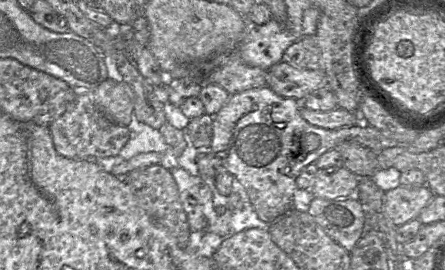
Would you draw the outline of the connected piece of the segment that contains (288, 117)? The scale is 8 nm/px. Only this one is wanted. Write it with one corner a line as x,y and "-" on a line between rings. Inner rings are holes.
263,86
230,95
226,104
212,117
213,135
210,151
220,159
223,167
244,186
259,218
268,223
273,222
292,208
294,192
298,188
296,179
302,169
315,163
322,154
336,148
340,143
354,141
374,152
399,145
379,129
363,122
338,129
324,129
311,125
301,116
301,106
301,102
293,98
281,97
268,86
-
307,133
317,134
320,137
320,145
315,151
302,155
299,142
301,136

